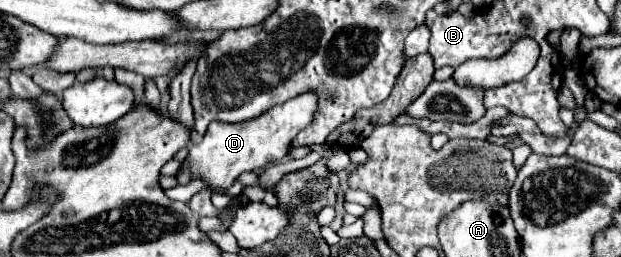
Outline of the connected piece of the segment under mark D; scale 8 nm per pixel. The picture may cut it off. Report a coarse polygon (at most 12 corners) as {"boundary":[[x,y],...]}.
{"boundary":[[303,93],[243,123],[211,123],[183,167],[209,189],[287,155],[317,111]]}

